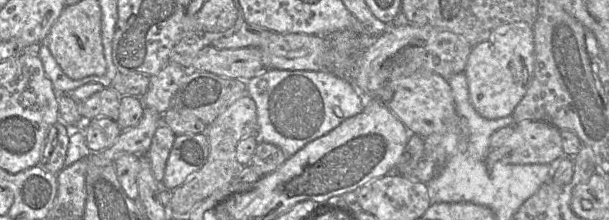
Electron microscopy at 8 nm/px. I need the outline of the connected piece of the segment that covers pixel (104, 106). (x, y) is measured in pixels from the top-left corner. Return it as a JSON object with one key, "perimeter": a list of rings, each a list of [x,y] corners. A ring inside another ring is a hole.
{"perimeter":[[[104,87],[80,103],[82,120],[89,121],[98,117],[118,119],[121,96],[111,87]]]}

